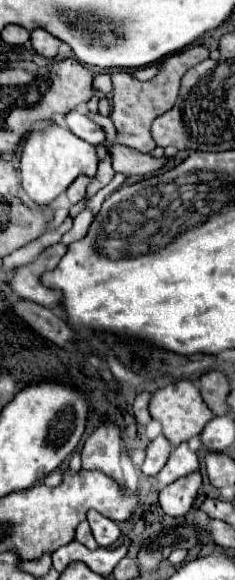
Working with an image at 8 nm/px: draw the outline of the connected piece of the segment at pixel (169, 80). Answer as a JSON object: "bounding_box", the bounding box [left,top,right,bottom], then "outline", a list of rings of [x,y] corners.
{"bounding_box":[111,46,207,152],"outline":[[[191,46],[183,52],[177,52],[169,58],[163,60],[159,74],[149,80],[149,82],[139,82],[133,74],[129,72],[115,72],[111,74],[113,80],[113,112],[111,112],[111,120],[117,128],[117,142],[125,144],[129,148],[139,148],[139,152],[151,152],[155,148],[155,142],[151,138],[151,122],[165,114],[167,110],[173,108],[177,94],[179,94],[179,82],[183,78],[183,74],[199,64],[207,60],[207,48],[203,46]]]}

